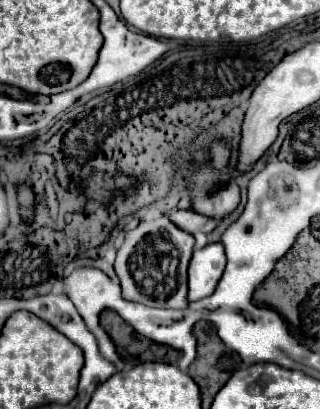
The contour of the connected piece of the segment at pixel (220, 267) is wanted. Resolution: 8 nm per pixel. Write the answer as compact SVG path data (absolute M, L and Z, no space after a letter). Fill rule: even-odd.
M210 243L204 249L194 251L188 275L188 299L200 301L210 297L222 279L226 267L226 253L220 243Z

